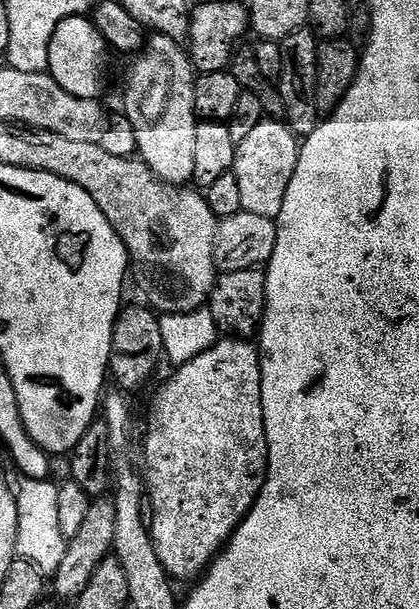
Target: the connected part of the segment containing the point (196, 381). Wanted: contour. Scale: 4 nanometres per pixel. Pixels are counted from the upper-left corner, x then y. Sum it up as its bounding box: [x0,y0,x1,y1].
[143,336,269,579]

